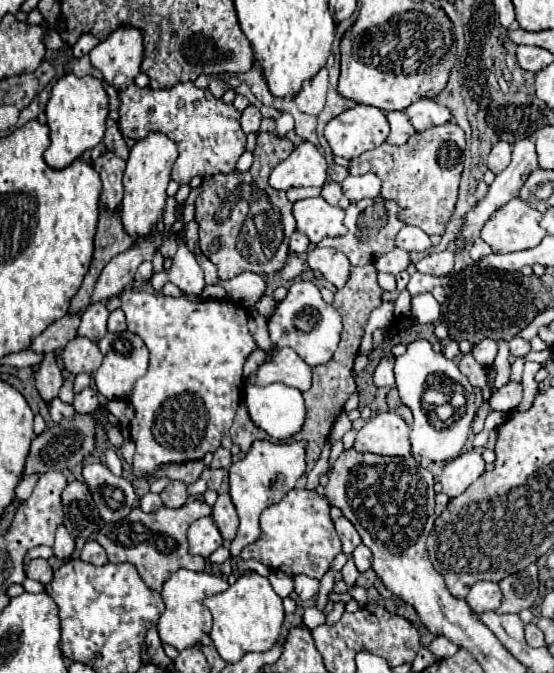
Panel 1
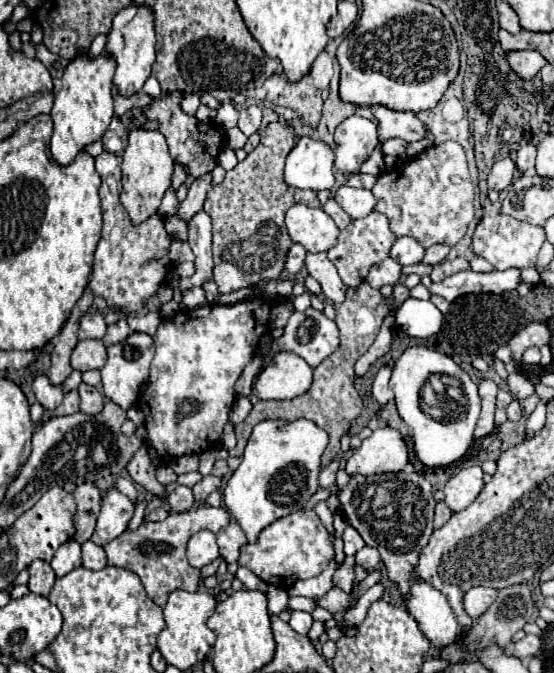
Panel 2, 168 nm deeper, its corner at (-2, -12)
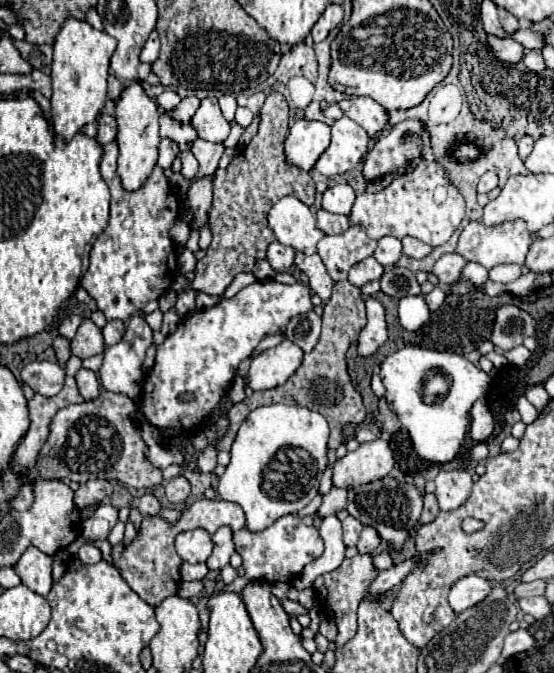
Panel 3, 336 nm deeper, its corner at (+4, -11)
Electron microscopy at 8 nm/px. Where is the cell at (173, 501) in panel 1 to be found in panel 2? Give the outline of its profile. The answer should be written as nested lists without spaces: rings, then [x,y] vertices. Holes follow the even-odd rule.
[[[176,486],[170,496],[168,496],[168,502],[172,506],[174,512],[186,512],[194,506],[194,496],[192,496],[192,488],[188,486]]]

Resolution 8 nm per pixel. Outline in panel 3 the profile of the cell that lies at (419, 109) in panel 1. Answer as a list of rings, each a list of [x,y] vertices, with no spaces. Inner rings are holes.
[[[350,97],[350,99],[340,101],[338,105],[346,113],[346,117],[360,123],[368,131],[368,135],[372,139],[378,133],[382,133],[382,131],[386,131],[390,127],[386,109],[380,103],[376,103],[374,99],[370,99],[370,97]]]

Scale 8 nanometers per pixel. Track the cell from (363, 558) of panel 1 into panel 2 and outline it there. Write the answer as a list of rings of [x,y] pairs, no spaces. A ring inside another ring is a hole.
[[[364,546],[360,552],[356,552],[356,562],[366,570],[372,570],[380,564],[380,554],[372,546]]]

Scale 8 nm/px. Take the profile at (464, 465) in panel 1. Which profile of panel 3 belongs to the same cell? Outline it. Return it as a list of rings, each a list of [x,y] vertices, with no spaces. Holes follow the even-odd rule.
[[[454,469],[454,471],[440,471],[434,479],[436,483],[436,497],[442,511],[458,509],[466,503],[472,491],[472,473],[468,469]]]

